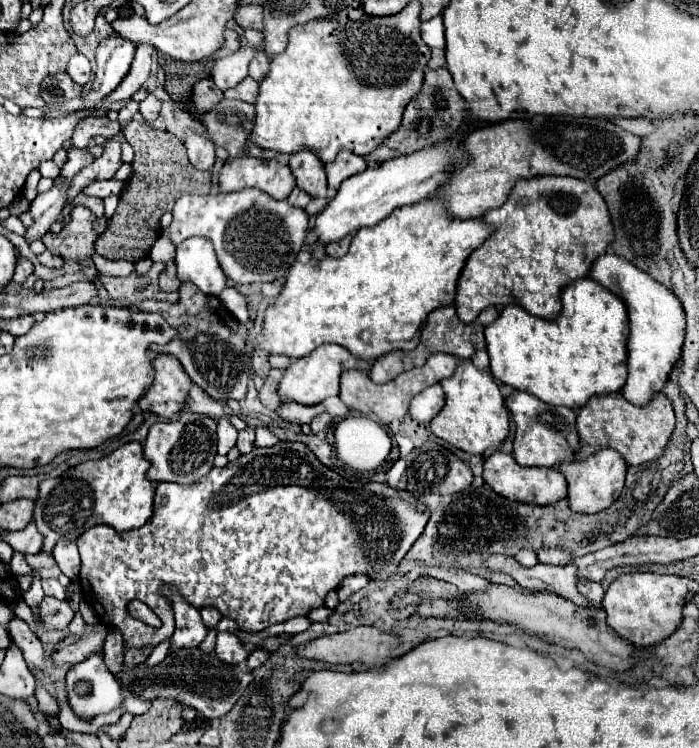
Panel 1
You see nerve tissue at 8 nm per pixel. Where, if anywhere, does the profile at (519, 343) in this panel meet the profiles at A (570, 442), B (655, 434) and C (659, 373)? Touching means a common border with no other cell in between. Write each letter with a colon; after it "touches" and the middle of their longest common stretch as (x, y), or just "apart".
A: touches (542, 399)
B: touches (598, 394)
C: touches (628, 323)

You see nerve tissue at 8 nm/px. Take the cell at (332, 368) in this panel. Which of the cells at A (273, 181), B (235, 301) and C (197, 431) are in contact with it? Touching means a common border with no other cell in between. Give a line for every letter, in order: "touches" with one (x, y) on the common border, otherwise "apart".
A: apart
B: apart
C: apart

